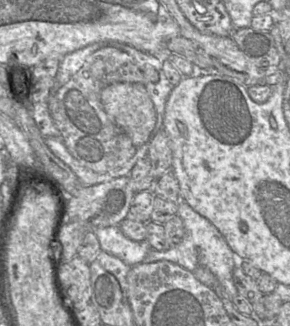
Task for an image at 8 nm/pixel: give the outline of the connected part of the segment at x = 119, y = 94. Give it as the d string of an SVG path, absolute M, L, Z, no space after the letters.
M113 83L101 91L100 98L108 117L130 137L134 146L150 142L156 111L145 85Z

